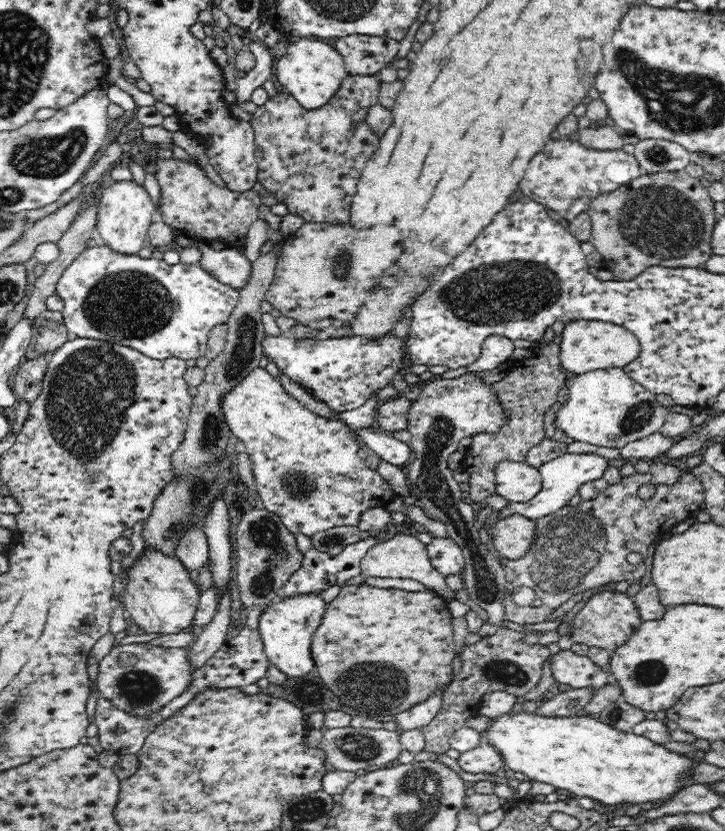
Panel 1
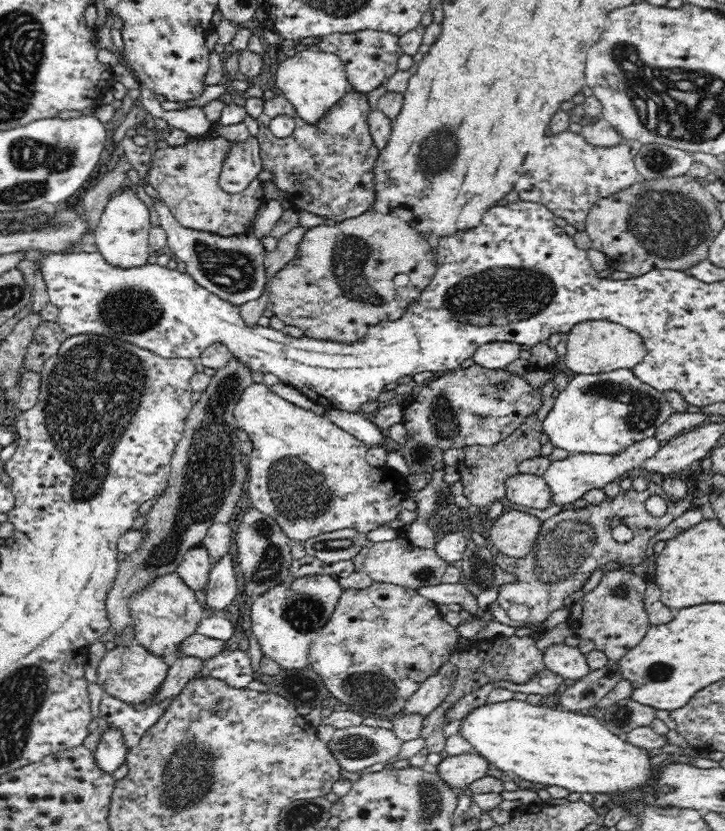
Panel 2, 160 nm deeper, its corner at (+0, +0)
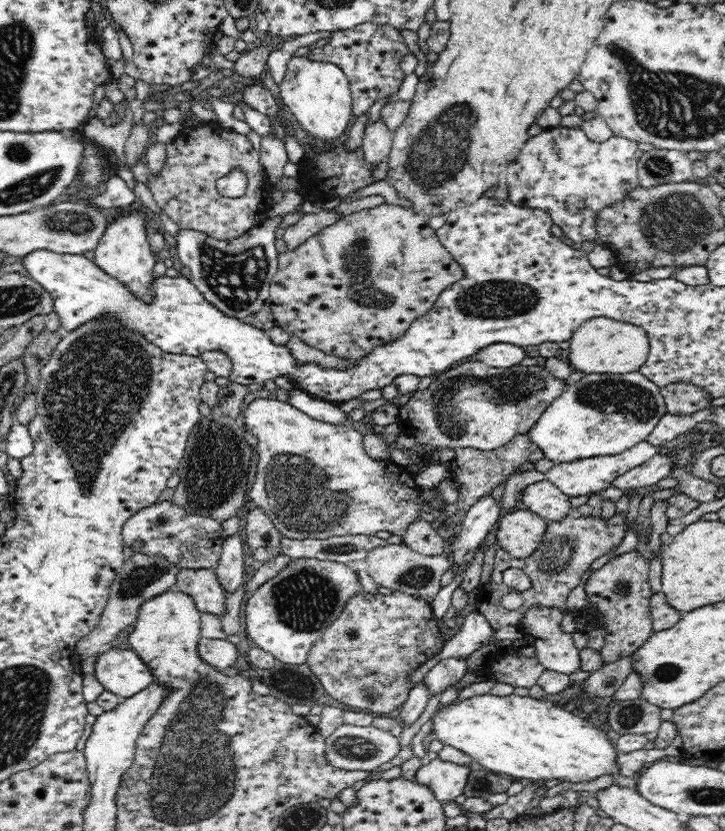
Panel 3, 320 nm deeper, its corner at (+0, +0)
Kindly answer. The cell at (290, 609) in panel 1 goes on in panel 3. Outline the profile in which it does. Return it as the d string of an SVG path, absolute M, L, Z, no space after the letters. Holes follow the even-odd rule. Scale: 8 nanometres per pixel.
M317 558L291 559L278 574L258 587L246 602L245 629L250 635L249 638L258 647L269 652L278 661L284 664L304 664L307 662L313 642L323 635L327 626L340 618L340 614L344 612L348 602L352 598L356 598L359 588L361 587L357 572L344 563L321 561Z

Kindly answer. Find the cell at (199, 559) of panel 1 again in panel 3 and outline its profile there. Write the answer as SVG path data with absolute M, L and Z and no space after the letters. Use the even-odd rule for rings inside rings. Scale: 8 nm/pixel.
M208 569L181 570L175 589L191 596L200 613L210 613L222 620L226 616L228 592L220 584L215 571Z

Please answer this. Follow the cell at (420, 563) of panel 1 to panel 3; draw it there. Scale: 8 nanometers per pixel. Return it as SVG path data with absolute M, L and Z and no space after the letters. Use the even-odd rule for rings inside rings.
M390 544L382 548L374 548L364 556L366 561L365 571L371 576L373 582L384 588L402 592L408 596L418 596L429 604L434 602L440 585L442 575L450 568L447 555L424 556L407 548L405 544Z

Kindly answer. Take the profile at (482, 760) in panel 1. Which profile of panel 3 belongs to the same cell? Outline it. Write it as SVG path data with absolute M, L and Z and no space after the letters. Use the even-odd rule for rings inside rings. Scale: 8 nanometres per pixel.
M440 759L431 760L422 765L415 773L415 781L434 793L438 801L445 804L463 794L470 768Z

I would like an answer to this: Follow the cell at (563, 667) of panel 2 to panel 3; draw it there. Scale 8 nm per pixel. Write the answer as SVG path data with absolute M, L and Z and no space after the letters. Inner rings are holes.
M533 605L526 613L522 614L517 627L524 637L531 640L535 647L535 656L538 662L544 665L545 670L554 669L556 672L568 675L580 668L580 650L574 645L572 635L561 627L566 614L564 608Z

